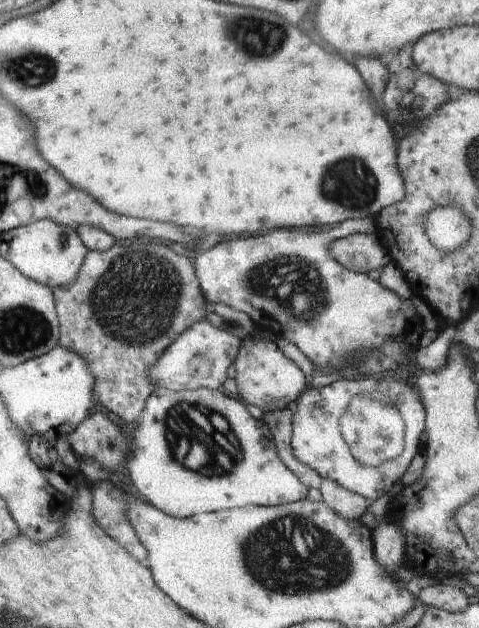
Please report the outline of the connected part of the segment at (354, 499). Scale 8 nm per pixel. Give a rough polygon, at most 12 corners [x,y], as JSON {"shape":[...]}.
{"shape":[[322,478],[327,507],[347,521],[360,520],[369,501]]}

